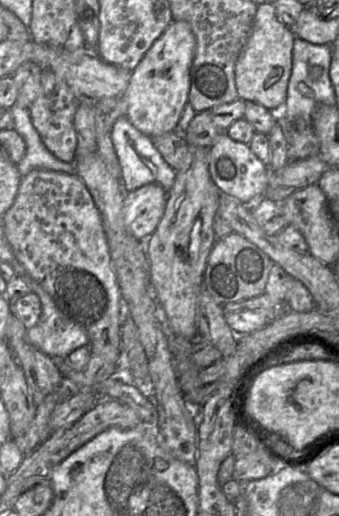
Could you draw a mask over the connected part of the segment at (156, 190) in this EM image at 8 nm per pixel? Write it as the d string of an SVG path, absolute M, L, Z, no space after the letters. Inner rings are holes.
M147 184L126 193L123 217L128 233L137 240L149 238L165 212L167 192L158 184Z

